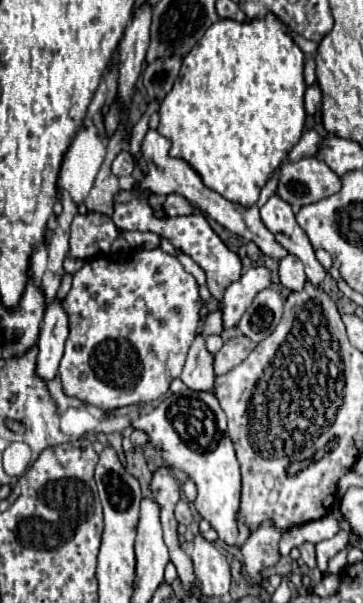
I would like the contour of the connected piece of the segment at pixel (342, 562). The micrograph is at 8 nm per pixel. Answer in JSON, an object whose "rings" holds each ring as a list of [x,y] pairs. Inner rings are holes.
{"rings":[[[347,548],[329,560],[329,574],[339,574],[347,566]]]}

